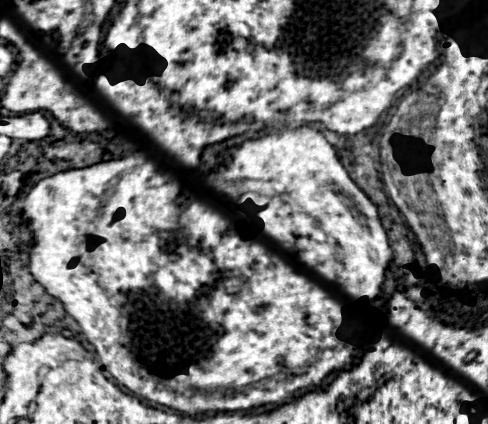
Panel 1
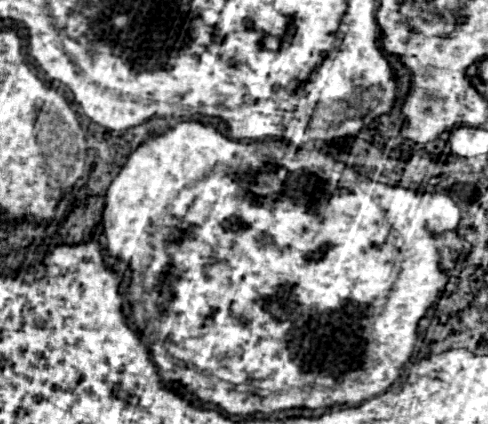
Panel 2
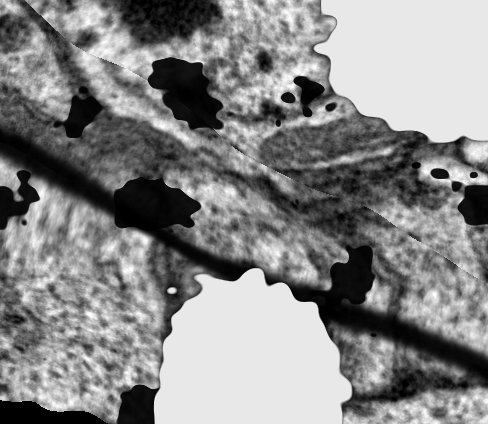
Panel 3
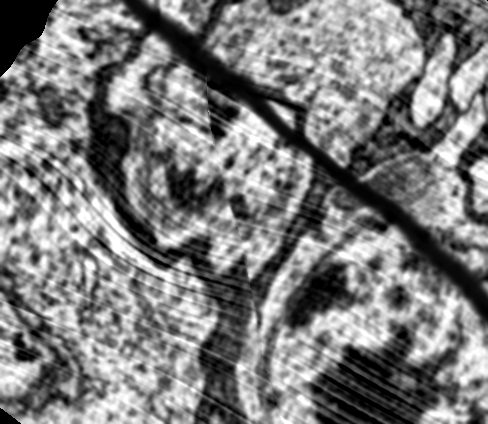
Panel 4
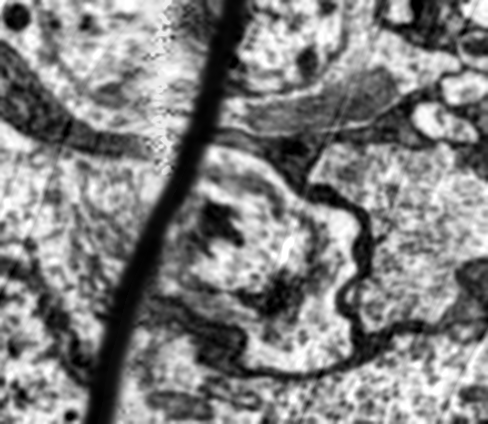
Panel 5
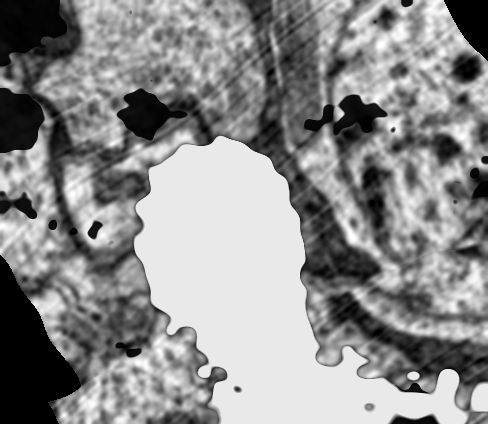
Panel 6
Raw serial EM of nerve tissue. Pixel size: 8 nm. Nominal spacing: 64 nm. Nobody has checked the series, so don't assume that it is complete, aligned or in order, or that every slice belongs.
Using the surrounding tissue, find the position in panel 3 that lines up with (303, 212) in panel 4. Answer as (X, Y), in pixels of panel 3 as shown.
(271, 203)

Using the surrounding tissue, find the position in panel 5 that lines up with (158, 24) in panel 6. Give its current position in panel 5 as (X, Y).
(431, 213)

